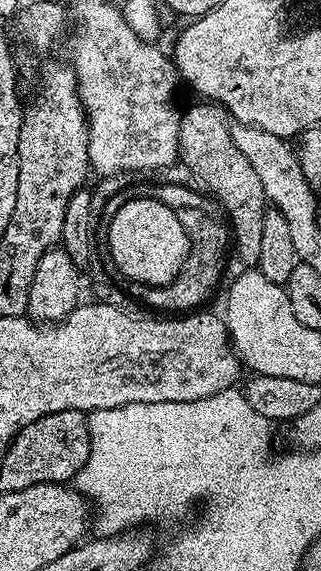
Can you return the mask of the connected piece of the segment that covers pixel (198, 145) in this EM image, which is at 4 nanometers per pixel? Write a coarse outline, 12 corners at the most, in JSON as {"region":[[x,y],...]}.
{"region":[[215,103],[180,115],[179,161],[228,213],[234,254],[262,252],[266,199]]}

